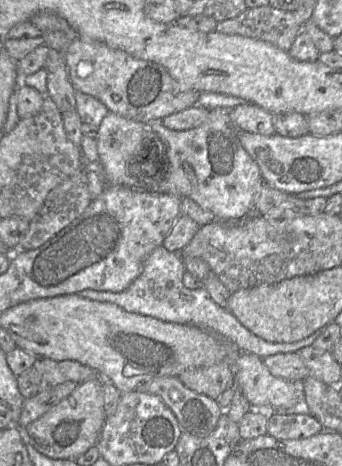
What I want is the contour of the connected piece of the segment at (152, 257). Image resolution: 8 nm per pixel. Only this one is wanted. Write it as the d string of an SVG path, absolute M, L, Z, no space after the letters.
M160 246L149 254L140 275L124 291L86 289L77 294L94 301L114 303L131 313L153 317L165 322L194 326L230 340L242 353L251 353L262 359L278 353L298 352L300 349L310 346L325 329L325 327L319 328L312 335L293 343L266 341L245 328L229 310L218 306L204 287L195 290L187 288L183 284L185 271L185 263L179 252L170 252Z

